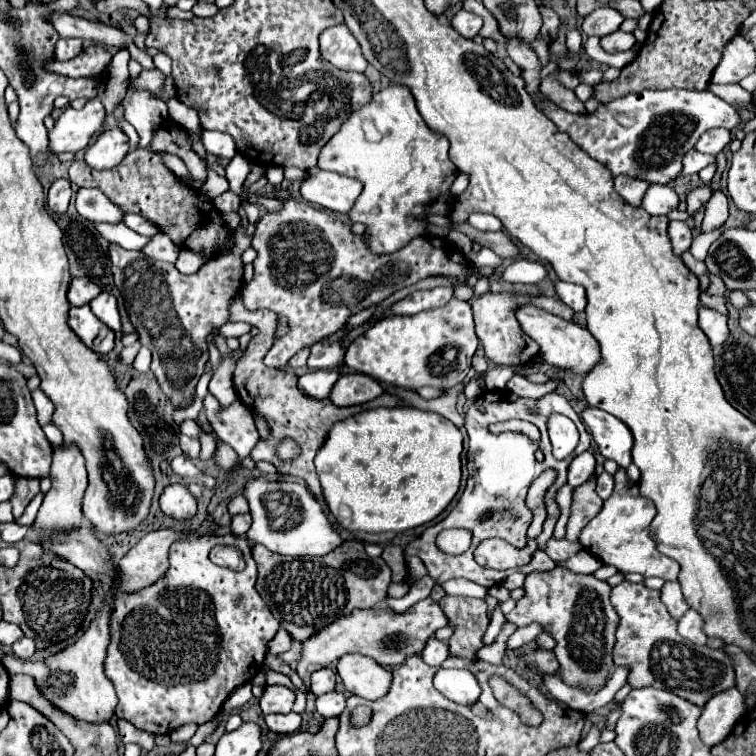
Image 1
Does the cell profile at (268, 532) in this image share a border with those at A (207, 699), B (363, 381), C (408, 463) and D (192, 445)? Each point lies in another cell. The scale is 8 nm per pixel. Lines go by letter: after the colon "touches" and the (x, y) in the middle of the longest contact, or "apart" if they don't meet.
A: touches (247, 540)
B: apart
C: touches (326, 510)
D: apart

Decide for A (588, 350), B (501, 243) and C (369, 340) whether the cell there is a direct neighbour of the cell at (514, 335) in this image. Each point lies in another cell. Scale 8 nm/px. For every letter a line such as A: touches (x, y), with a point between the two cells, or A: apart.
A: touches (524, 331)
B: apart
C: touches (473, 323)

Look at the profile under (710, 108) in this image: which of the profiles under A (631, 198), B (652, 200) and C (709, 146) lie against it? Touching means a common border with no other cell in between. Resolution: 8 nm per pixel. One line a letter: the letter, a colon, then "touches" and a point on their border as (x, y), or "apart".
A: touches (634, 177)
B: touches (660, 184)
C: touches (709, 129)

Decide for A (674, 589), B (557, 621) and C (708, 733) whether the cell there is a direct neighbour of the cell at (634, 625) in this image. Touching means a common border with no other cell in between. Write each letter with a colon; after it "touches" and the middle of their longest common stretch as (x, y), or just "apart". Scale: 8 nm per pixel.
A: touches (665, 607)
B: touches (617, 626)
C: touches (717, 693)

